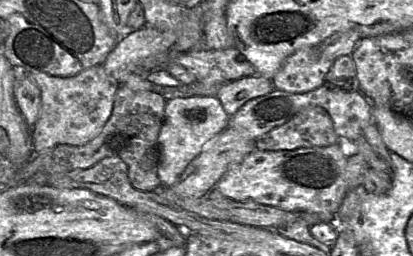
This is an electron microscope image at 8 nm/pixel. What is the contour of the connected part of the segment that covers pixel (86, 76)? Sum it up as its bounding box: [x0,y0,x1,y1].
[20,64,121,154]

